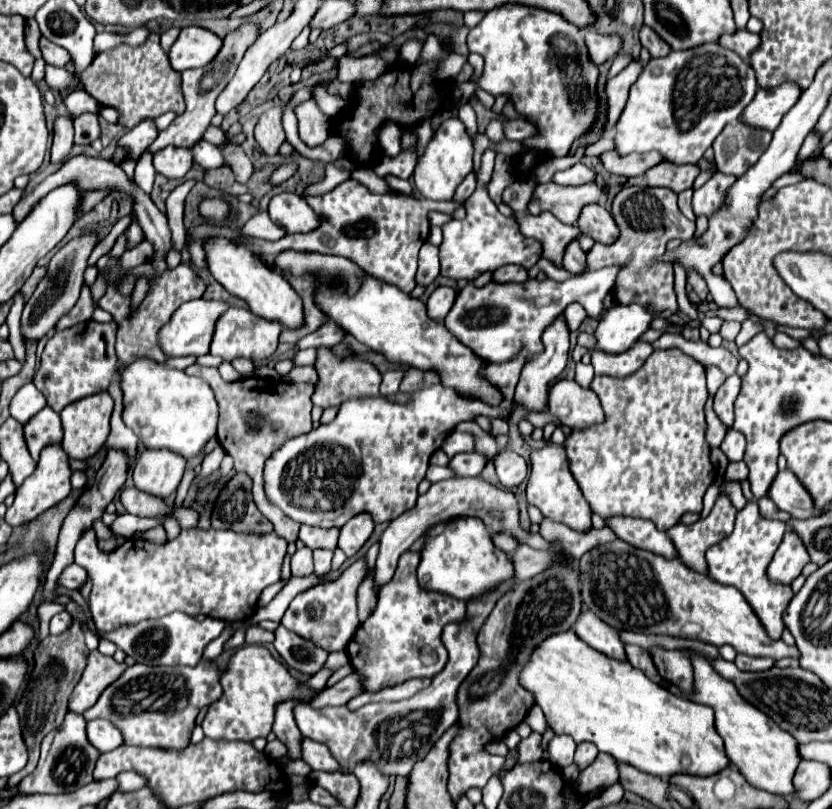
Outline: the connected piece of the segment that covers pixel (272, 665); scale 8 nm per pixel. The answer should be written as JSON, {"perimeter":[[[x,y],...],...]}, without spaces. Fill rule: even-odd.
{"perimeter":[[[262,645],[240,647],[222,671],[220,683],[224,687],[224,695],[220,701],[210,705],[208,715],[202,721],[204,733],[216,741],[252,741],[256,737],[266,737],[272,731],[276,703],[292,697],[310,701],[316,695],[296,683],[286,665]]]}

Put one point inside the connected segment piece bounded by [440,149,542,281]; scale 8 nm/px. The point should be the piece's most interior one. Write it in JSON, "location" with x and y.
{"location":[485,240]}

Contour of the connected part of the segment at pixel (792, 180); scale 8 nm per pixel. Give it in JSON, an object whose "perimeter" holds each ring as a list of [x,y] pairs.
{"perimeter":[[[785,173],[782,175],[780,178],[775,180],[775,182],[772,184],[771,187],[774,187],[776,189],[780,189],[782,187],[788,186],[788,185],[793,185],[796,184],[805,178],[800,175],[799,173]]]}

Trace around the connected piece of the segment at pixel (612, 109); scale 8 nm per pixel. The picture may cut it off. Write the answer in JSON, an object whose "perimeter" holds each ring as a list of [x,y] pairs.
{"perimeter":[[[630,63],[628,67],[624,67],[614,79],[610,79],[604,87],[606,93],[606,125],[604,125],[604,133],[610,131],[614,127],[614,123],[618,121],[626,99],[628,99],[628,89],[630,85],[636,81],[636,77],[642,71],[642,63]]]}

